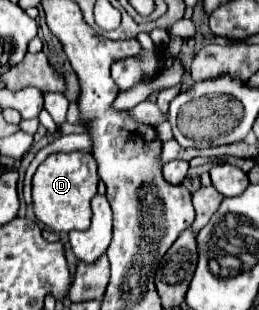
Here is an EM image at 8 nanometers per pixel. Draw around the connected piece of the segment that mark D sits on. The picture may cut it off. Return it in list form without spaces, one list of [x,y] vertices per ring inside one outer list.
[[[58,152],[50,154],[36,170],[32,180],[32,206],[36,218],[54,232],[86,230],[90,226],[90,200],[96,194],[98,168],[88,152]]]

